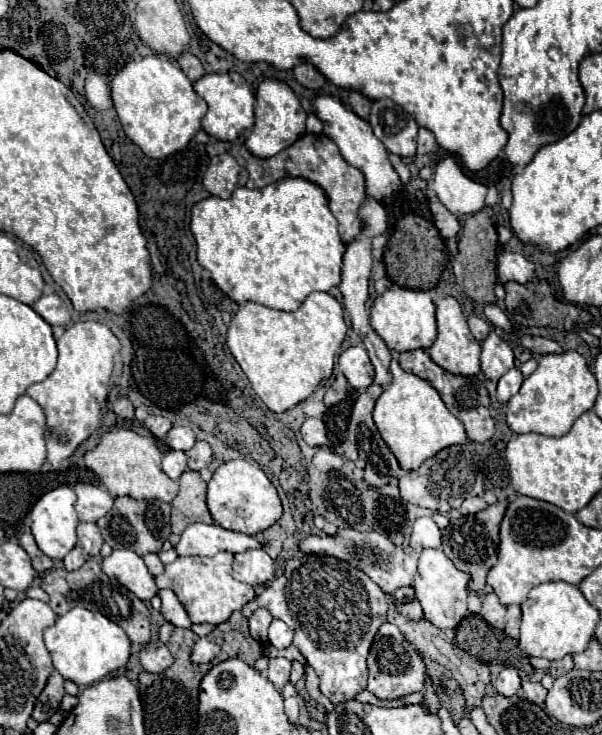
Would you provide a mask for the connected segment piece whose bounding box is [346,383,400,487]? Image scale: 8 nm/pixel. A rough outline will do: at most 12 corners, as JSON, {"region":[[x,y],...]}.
{"region":[[372,383],[354,403],[346,437],[366,461],[364,483],[384,487],[400,465],[378,433]]}

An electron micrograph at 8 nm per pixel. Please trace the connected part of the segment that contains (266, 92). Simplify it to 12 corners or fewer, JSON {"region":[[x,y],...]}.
{"region":[[284,81],[258,85],[246,147],[274,157],[306,133],[306,113]]}

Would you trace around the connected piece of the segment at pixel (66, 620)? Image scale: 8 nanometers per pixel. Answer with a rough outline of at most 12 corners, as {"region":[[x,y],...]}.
{"region":[[74,607],[44,631],[54,669],[92,685],[124,667],[126,631]]}

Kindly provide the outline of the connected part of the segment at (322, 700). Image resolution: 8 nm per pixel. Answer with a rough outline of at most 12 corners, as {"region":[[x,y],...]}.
{"region":[[312,667],[306,669],[304,681],[310,697],[330,713],[334,709],[328,697],[318,689],[318,675]]}

